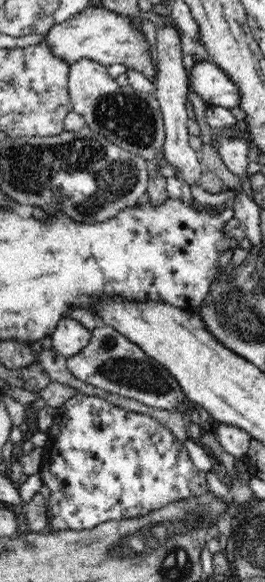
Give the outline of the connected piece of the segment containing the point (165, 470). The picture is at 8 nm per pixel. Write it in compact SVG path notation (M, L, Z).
M80 392L55 409L56 417L48 428L48 439L43 447L45 454L39 470L41 482L50 490L47 508L52 520L48 521L47 531L91 530L111 520L145 516L169 503L209 491L206 472L193 465L185 445L157 419Z

